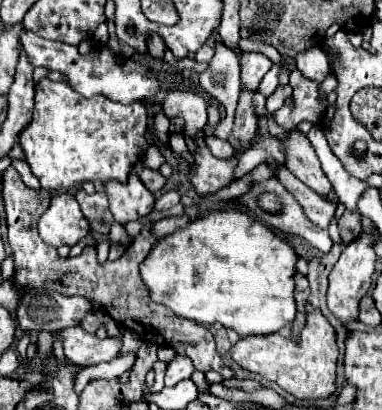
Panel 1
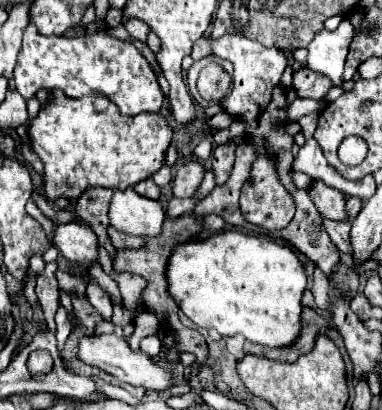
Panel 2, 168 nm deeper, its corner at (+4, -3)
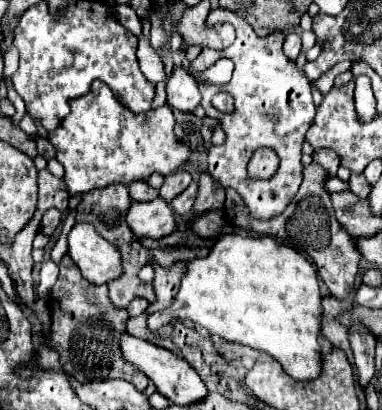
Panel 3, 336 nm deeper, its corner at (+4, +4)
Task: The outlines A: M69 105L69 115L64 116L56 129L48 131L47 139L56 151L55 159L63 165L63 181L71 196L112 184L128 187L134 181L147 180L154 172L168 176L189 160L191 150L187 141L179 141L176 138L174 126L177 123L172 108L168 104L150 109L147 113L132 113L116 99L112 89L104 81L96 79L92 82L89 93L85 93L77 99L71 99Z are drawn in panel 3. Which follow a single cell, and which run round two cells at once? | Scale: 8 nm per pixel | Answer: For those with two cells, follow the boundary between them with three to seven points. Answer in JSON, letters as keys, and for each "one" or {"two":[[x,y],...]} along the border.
{"A":"one"}

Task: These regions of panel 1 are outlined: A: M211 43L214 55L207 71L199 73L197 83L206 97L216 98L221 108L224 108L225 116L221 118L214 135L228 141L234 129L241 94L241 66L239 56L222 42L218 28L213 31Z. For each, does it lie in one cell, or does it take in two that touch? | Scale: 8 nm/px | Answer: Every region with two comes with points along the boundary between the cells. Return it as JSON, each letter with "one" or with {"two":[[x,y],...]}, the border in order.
{"A":"one"}

